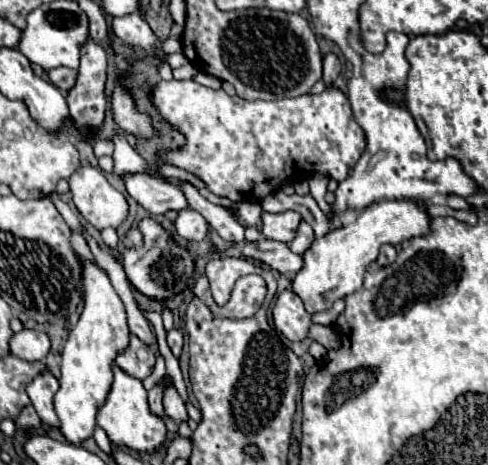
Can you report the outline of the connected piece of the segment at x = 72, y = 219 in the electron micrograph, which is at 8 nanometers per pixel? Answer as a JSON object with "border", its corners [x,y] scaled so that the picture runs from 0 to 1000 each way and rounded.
{"border":[[[107,417],[102,422],[102,430],[115,439],[115,447],[119,447],[119,456],[127,460],[127,469],[135,473],[135,482],[148,490],[148,499],[156,499],[156,503],[168,503],[168,482],[164,482],[164,473],[160,473],[160,465],[123,430],[123,422],[119,417]]]}

